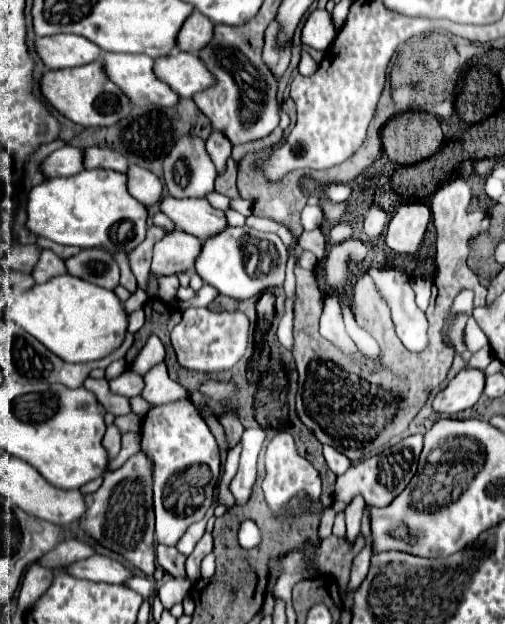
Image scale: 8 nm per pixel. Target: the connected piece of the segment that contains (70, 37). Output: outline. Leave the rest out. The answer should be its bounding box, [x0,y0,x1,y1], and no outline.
[34,34,102,68]

